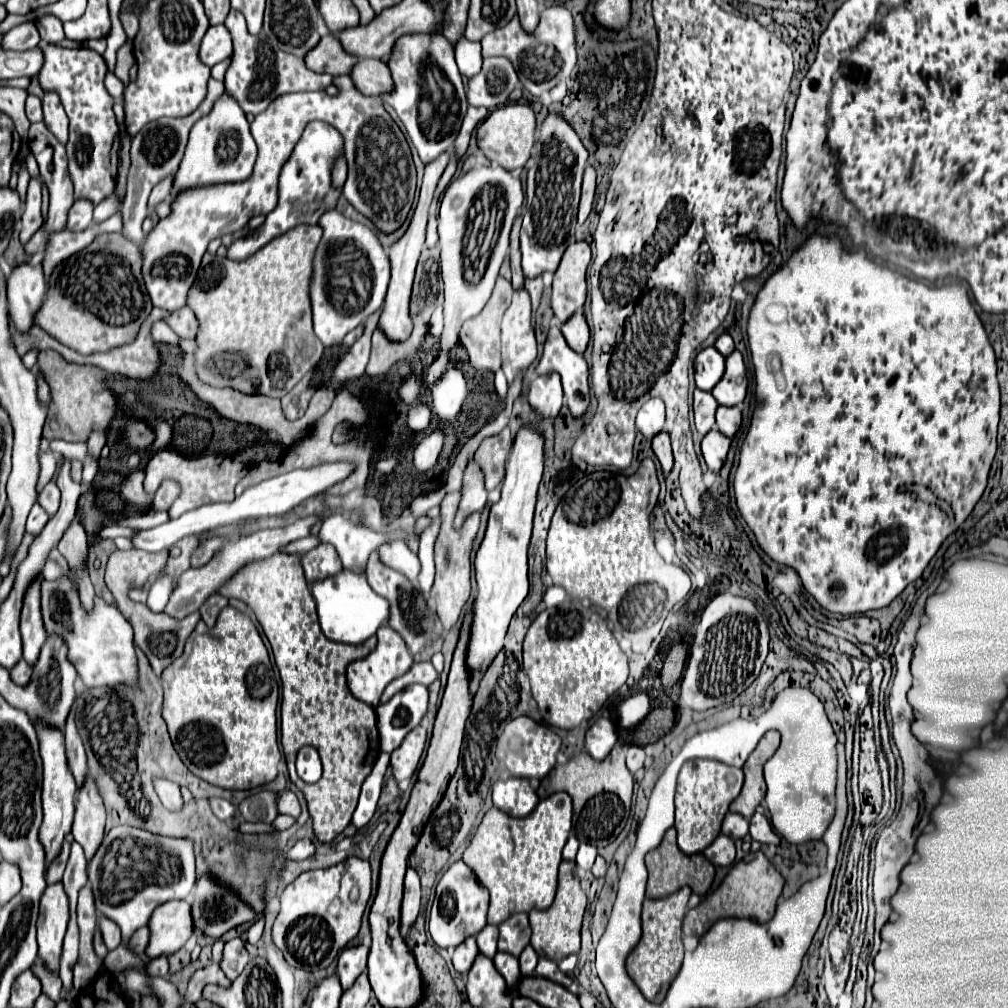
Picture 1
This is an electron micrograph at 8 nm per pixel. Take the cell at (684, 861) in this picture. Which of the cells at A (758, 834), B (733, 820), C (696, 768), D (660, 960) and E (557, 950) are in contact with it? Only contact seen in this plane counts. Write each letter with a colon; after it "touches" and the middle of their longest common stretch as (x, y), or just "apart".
A: apart
B: apart
C: touches (677, 843)
D: touches (674, 892)
E: apart

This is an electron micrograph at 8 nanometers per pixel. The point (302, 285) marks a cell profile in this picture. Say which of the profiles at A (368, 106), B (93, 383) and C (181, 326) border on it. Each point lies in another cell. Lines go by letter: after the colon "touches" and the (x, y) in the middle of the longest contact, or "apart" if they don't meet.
A: touches (189, 288)
B: apart
C: touches (195, 319)

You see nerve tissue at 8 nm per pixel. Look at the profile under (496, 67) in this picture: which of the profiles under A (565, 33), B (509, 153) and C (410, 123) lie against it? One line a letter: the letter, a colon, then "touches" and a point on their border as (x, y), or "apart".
A: touches (510, 62)
B: touches (498, 105)
C: touches (465, 96)

